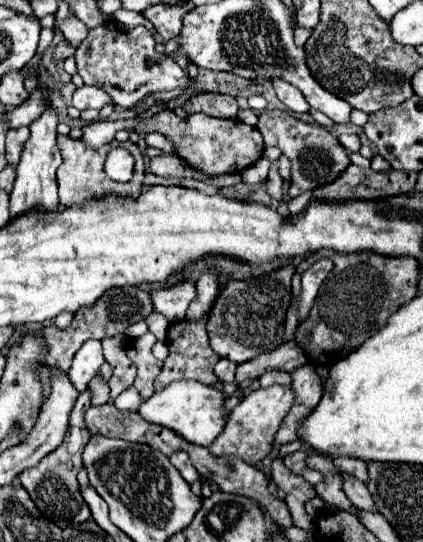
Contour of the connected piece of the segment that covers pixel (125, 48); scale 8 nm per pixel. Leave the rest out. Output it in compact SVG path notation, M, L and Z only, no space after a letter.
M109 21L97 29L91 29L85 41L77 47L75 63L85 85L101 87L113 97L115 105L125 109L133 107L149 93L185 89L193 83L171 57L155 51L155 39L143 25L129 29L119 21Z

